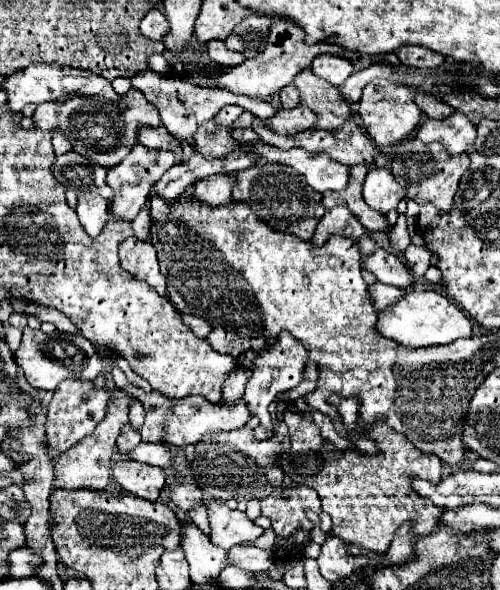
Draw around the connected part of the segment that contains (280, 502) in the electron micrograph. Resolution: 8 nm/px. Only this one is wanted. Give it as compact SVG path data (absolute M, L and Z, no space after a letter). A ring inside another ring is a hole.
M293 487L287 497L283 497L279 491L275 491L275 493L267 495L265 499L261 499L261 515L271 521L273 531L279 537L293 535L297 531L297 527L311 531L315 527L315 523L311 519L307 519L307 511L313 511L319 515L319 519L321 519L319 527L323 529L323 533L331 531L329 515L323 515L321 501L319 501L317 493L309 487Z

